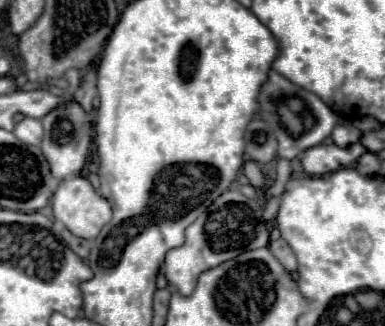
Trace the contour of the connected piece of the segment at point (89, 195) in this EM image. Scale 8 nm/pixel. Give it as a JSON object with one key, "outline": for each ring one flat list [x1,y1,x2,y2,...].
{"outline":[[86,177,64,179,52,197,52,209,54,217,82,239,98,237,102,225,112,217,110,203]]}

